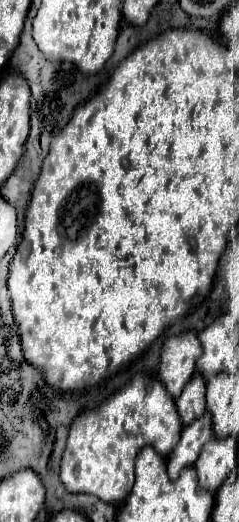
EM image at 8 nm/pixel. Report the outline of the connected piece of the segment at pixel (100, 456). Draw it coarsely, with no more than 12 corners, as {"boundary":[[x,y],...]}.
{"boundary":[[136,375],[68,435],[60,481],[124,503],[146,445],[168,457],[178,411]]}

